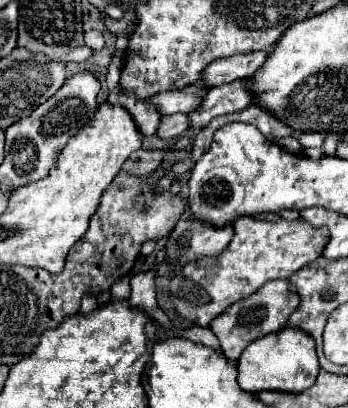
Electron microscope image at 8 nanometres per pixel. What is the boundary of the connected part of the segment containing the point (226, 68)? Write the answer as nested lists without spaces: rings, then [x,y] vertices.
[[[266,51],[260,53],[246,53],[238,57],[228,57],[228,59],[218,59],[212,61],[200,75],[200,79],[206,83],[206,87],[216,87],[222,83],[232,83],[238,79],[244,79],[252,75],[266,59]]]

